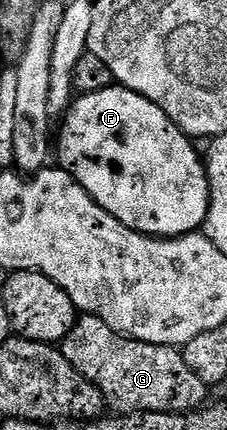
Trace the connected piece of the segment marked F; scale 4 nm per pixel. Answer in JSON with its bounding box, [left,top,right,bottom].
[56,86,210,238]

